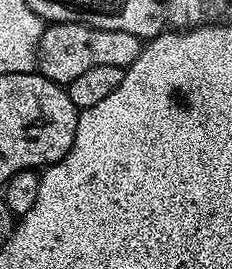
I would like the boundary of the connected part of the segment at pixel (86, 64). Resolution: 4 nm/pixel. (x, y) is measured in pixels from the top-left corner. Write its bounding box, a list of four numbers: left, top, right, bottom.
[37,22,144,84]

